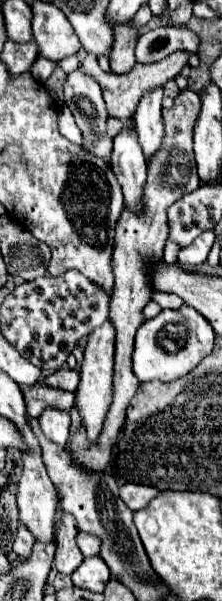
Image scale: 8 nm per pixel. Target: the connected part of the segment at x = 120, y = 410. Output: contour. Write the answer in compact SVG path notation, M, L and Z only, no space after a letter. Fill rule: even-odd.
M179 93L175 97L173 107L163 109L163 121L165 121L165 137L161 143L161 149L149 159L147 163L147 183L141 197L141 213L123 211L117 225L115 225L115 249L111 259L111 269L115 277L115 285L111 291L111 309L109 319L113 321L117 329L117 345L115 345L115 373L113 373L113 403L107 411L101 435L97 443L87 441L87 433L83 429L83 423L79 429L71 435L69 453L77 467L81 467L87 473L101 473L109 461L111 461L111 449L119 435L119 429L125 421L125 409L135 395L139 381L135 373L131 371L131 353L133 353L133 341L137 329L145 323L143 309L153 299L153 283L151 283L151 271L155 265L163 261L163 247L167 241L167 209L173 205L183 193L191 193L201 185L201 179L195 169L193 159L193 123L199 115L199 103L195 101L195 95L183 95Z

